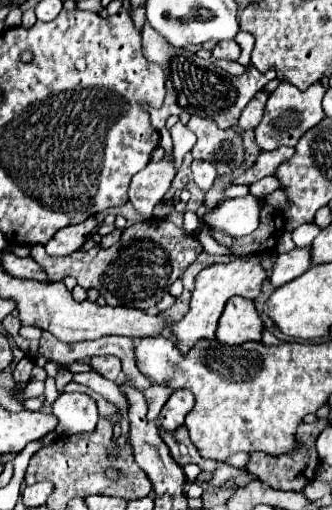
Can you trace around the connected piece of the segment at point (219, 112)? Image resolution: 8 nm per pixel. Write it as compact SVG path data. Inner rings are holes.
M145 23L141 35L143 35L143 53L145 53L145 57L153 63L159 63L159 67L167 75L167 83L165 83L167 95L165 95L163 107L151 111L151 125L157 131L165 127L165 121L171 115L181 115L185 109L191 115L199 115L199 117L215 121L221 129L233 127L237 123L243 107L247 105L247 101L251 101L257 91L261 91L271 79L277 77L277 73L273 69L261 73L253 65L249 65L243 75L229 75L227 71L215 67L213 61L205 61L205 59L197 57L191 51L177 49L177 47L169 45L155 29L151 29L149 23ZM179 97L187 99L187 107L179 105Z

